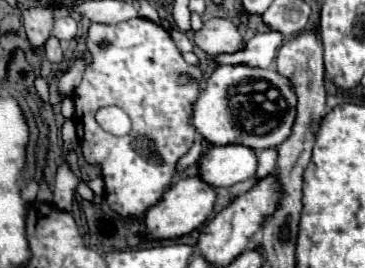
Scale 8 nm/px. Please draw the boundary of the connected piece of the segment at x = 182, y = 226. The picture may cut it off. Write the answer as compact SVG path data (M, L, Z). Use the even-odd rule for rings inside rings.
M199 175L187 177L187 179L179 179L177 183L173 183L163 197L147 209L145 217L143 217L143 225L145 225L145 233L143 237L147 239L177 239L183 237L187 233L191 233L193 229L197 229L199 225L205 223L205 219L211 215L215 205L215 189L209 187L207 183L203 183L199 179Z

